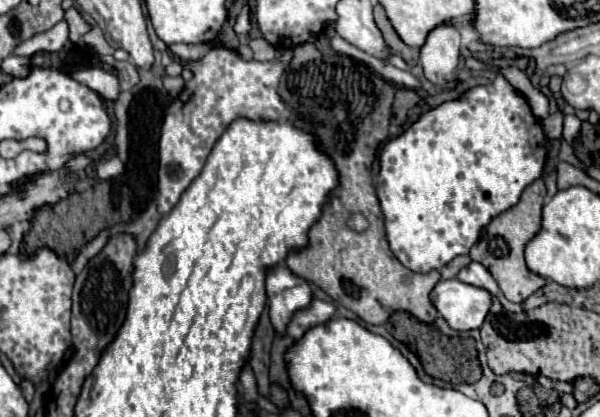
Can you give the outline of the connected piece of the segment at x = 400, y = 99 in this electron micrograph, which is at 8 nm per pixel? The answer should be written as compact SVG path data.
M401 88L395 94L395 102L393 102L393 116L391 116L391 138L399 136L403 130L403 124L407 122L407 114L413 106L417 106L419 96L415 90L407 90Z

